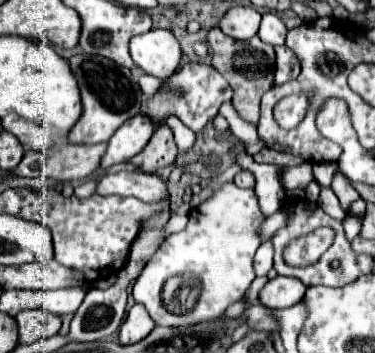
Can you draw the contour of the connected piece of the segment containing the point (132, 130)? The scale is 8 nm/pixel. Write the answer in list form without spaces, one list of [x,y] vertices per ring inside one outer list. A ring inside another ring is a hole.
[[[148,115],[130,117],[130,121],[122,123],[114,137],[108,141],[108,151],[102,157],[102,169],[110,169],[116,163],[124,163],[138,155],[154,135],[154,123]]]

